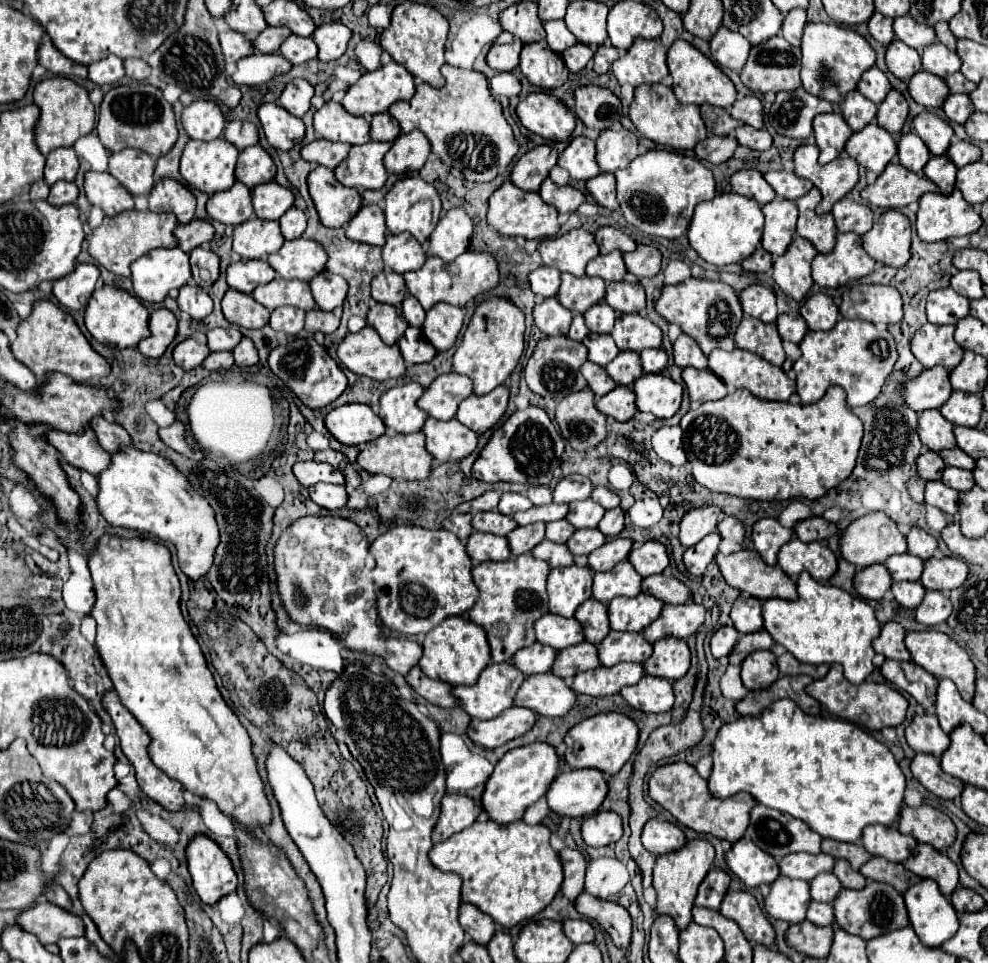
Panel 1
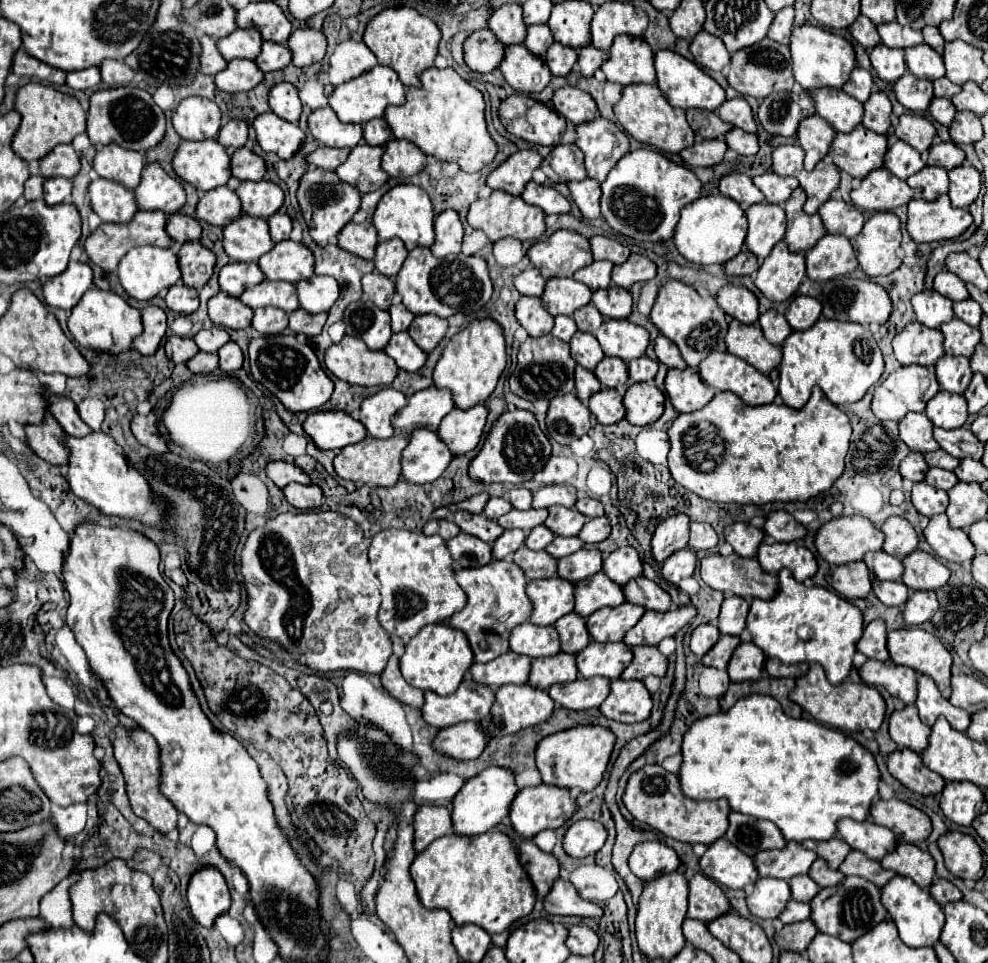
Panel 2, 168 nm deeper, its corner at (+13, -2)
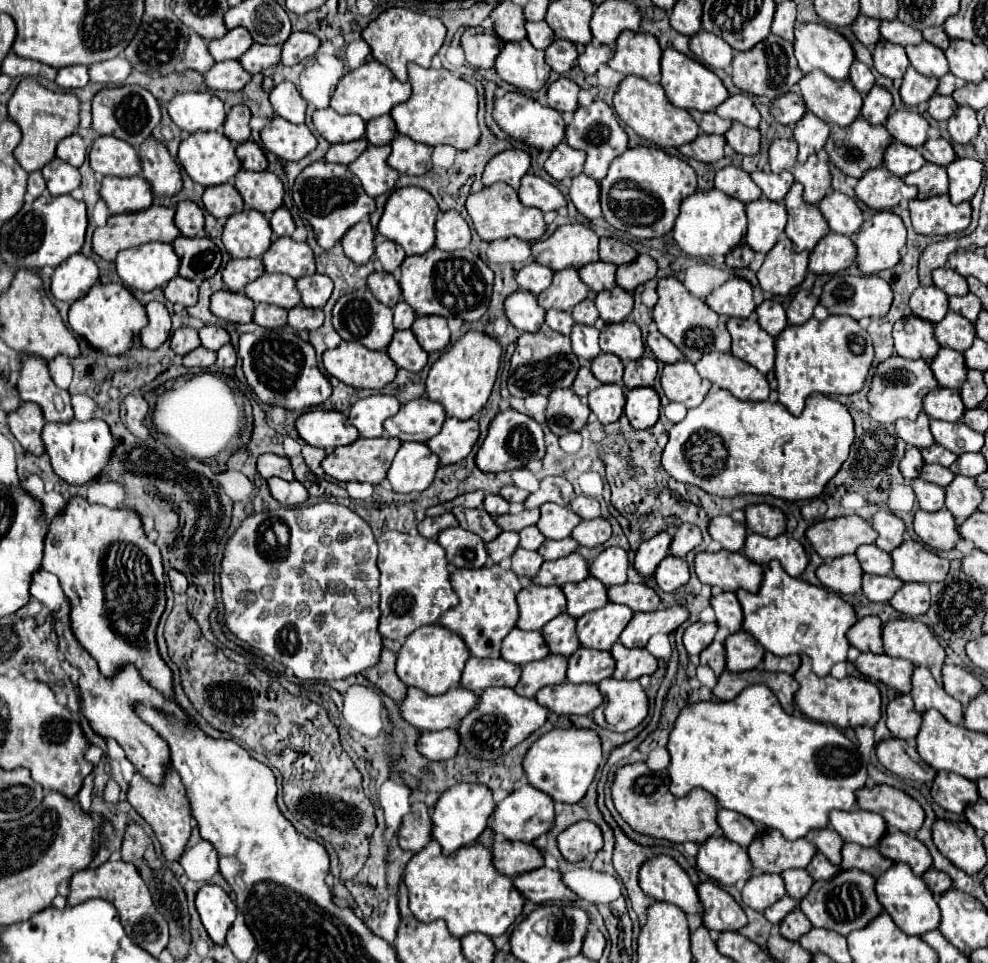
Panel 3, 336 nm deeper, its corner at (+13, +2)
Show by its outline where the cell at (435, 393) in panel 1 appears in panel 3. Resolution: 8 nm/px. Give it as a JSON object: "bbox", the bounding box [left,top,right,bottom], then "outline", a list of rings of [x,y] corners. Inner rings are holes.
{"bbox":[385,395,445,441],"outline":[[[423,395],[405,403],[397,415],[389,417],[385,421],[385,431],[389,437],[401,441],[429,441],[441,431],[445,417],[443,405]]]}

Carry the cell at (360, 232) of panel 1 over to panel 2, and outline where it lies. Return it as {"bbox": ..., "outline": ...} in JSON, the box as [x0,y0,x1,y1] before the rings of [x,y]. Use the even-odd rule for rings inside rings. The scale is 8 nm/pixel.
{"bbox":[337,221,379,259],"outline":[[[365,221],[361,225],[357,223],[347,223],[343,227],[343,231],[337,235],[337,245],[357,257],[363,257],[363,259],[373,259],[375,255],[375,247],[379,243],[377,239],[377,231],[373,227],[371,221]]]}

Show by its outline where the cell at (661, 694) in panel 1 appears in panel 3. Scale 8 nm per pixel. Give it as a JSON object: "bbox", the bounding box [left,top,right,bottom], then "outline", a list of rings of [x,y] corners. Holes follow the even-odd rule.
{"bbox":[593,679,649,731],"outline":[[[605,679],[599,685],[603,705],[593,711],[597,725],[611,731],[629,731],[637,727],[649,711],[649,701],[639,681]]]}

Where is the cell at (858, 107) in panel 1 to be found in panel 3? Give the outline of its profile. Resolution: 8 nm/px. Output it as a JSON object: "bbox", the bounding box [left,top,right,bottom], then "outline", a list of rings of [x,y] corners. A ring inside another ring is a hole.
{"bbox":[799,73,863,127],"outline":[[[807,73],[799,81],[799,89],[807,109],[829,125],[849,127],[863,107],[863,95],[849,79],[833,81],[825,73]]]}

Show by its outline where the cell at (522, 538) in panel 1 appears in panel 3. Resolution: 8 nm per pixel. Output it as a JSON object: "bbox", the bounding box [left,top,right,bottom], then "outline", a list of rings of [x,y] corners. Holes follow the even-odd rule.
{"bbox":[487,531,519,563],"outline":[[[503,531],[497,539],[487,543],[487,553],[493,559],[493,563],[501,563],[503,559],[511,557],[517,547],[519,547],[519,533]]]}

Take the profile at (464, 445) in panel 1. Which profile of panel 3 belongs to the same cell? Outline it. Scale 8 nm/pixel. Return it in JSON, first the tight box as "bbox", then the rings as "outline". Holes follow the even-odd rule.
{"bbox":[387,441,439,493],"outline":[[[407,441],[399,447],[387,479],[397,493],[423,491],[431,485],[435,471],[439,469],[439,457],[431,453],[427,443]]]}

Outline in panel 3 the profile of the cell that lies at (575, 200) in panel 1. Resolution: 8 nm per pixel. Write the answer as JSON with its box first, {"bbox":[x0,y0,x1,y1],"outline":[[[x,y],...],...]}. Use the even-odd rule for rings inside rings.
{"bbox":[519,173,567,211],"outline":[[[527,173],[521,181],[519,187],[519,199],[523,205],[527,207],[537,207],[541,211],[555,211],[567,205],[567,199],[563,197],[563,193],[549,181]]]}

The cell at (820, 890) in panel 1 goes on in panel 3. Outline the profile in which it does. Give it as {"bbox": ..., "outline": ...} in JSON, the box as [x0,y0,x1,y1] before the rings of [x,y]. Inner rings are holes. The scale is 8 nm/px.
{"bbox":[783,869,813,901],"outline":[[[787,869],[783,873],[783,879],[785,879],[787,895],[795,897],[797,901],[803,899],[809,893],[811,885],[813,885],[813,879],[809,877],[809,873],[805,869]]]}

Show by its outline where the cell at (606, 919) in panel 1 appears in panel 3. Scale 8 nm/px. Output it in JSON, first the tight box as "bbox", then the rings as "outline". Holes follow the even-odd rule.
{"bbox":[515,867,577,905],"outline":[[[541,867],[533,873],[523,873],[515,877],[515,887],[521,891],[523,897],[529,901],[543,905],[553,901],[577,901],[577,893],[573,893],[561,879],[559,871]]]}

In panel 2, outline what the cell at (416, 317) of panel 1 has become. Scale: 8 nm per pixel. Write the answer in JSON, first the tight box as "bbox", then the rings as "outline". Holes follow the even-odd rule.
{"bbox":[389,303,415,333],"outline":[[[403,303],[391,305],[389,313],[391,313],[391,321],[393,321],[393,331],[395,331],[395,333],[407,331],[407,327],[411,325],[411,321],[413,321],[413,317],[415,317]]]}

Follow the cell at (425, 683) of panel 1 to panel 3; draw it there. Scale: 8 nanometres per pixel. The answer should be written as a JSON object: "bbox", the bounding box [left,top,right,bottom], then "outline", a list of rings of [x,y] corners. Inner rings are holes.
{"bbox":[365,649,407,703],"outline":[[[383,649],[379,663],[373,669],[365,671],[365,675],[375,687],[379,687],[391,699],[401,703],[407,697],[407,687],[403,685],[403,681],[395,673],[395,653],[393,651]]]}

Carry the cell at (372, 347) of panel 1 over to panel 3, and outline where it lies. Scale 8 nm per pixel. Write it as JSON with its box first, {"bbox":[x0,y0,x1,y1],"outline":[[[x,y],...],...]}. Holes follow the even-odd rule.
{"bbox":[323,341,397,389],"outline":[[[341,341],[335,349],[327,349],[323,353],[323,367],[329,375],[357,389],[383,389],[395,379],[397,373],[397,365],[385,351],[371,351],[365,345],[351,341]]]}

